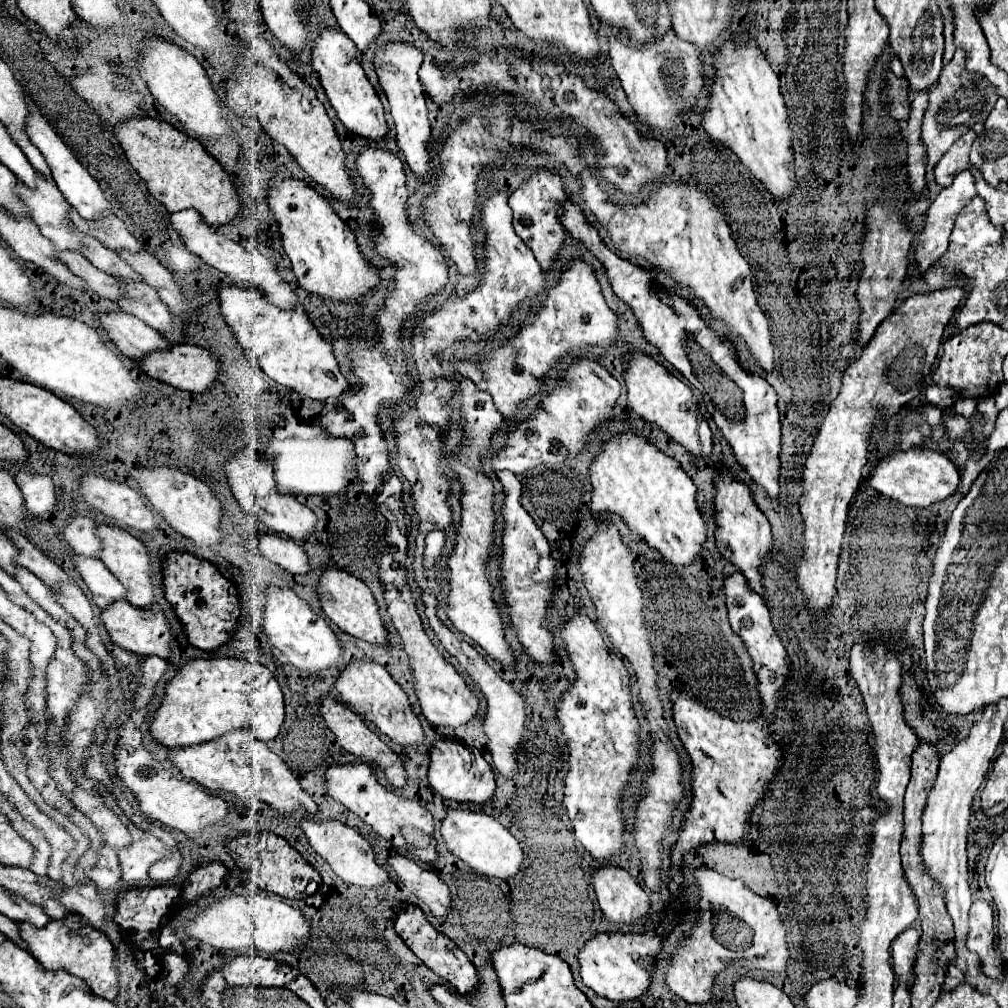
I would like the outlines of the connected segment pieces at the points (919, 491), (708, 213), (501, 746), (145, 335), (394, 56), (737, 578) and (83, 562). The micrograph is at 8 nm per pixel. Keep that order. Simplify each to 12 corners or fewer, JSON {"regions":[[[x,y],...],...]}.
{"regions":[[[928,447],[896,449],[870,485],[920,509],[950,497],[960,473]],[[586,167],[586,205],[616,251],[692,287],[774,367],[750,265],[720,209],[666,177],[638,205],[608,201]],[[466,641],[446,651],[486,697],[494,767],[516,775],[524,699]],[[98,313],[118,351],[132,361],[168,341],[134,315]],[[386,41],[372,59],[410,169],[432,165],[422,51]],[[726,577],[730,627],[744,641],[765,707],[782,701],[788,653],[764,599]],[[72,555],[100,609],[126,597],[124,585],[100,559]]]}

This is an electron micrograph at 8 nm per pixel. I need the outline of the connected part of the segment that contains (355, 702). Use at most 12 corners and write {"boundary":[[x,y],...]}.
{"boundary":[[352,657],[338,697],[400,745],[424,741],[406,693],[376,661]]}

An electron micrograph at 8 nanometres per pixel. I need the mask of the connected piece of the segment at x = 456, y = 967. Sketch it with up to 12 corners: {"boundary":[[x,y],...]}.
{"boundary":[[416,905],[394,923],[412,953],[460,993],[478,985],[472,961]]}

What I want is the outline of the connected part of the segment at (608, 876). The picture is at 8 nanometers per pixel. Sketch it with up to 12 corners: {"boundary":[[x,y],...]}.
{"boundary":[[594,867],[600,909],[616,925],[642,919],[644,889],[624,869]]}

